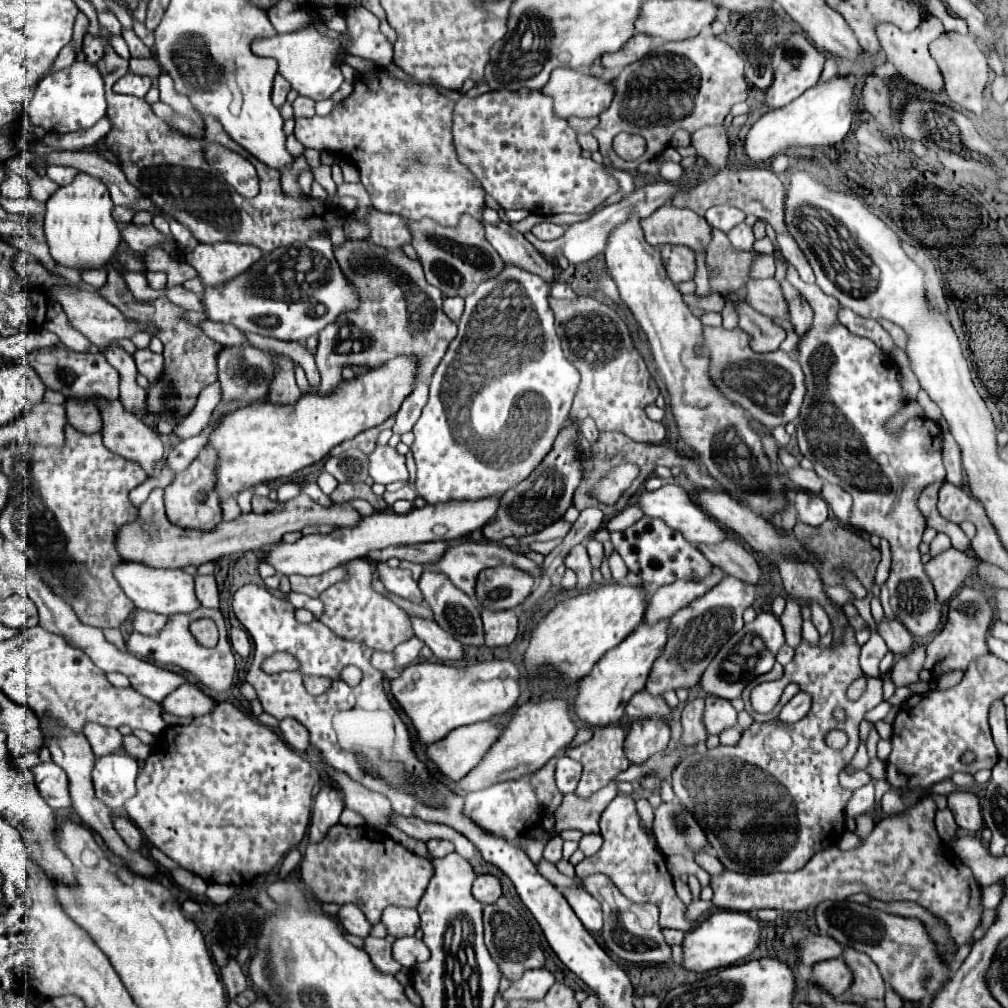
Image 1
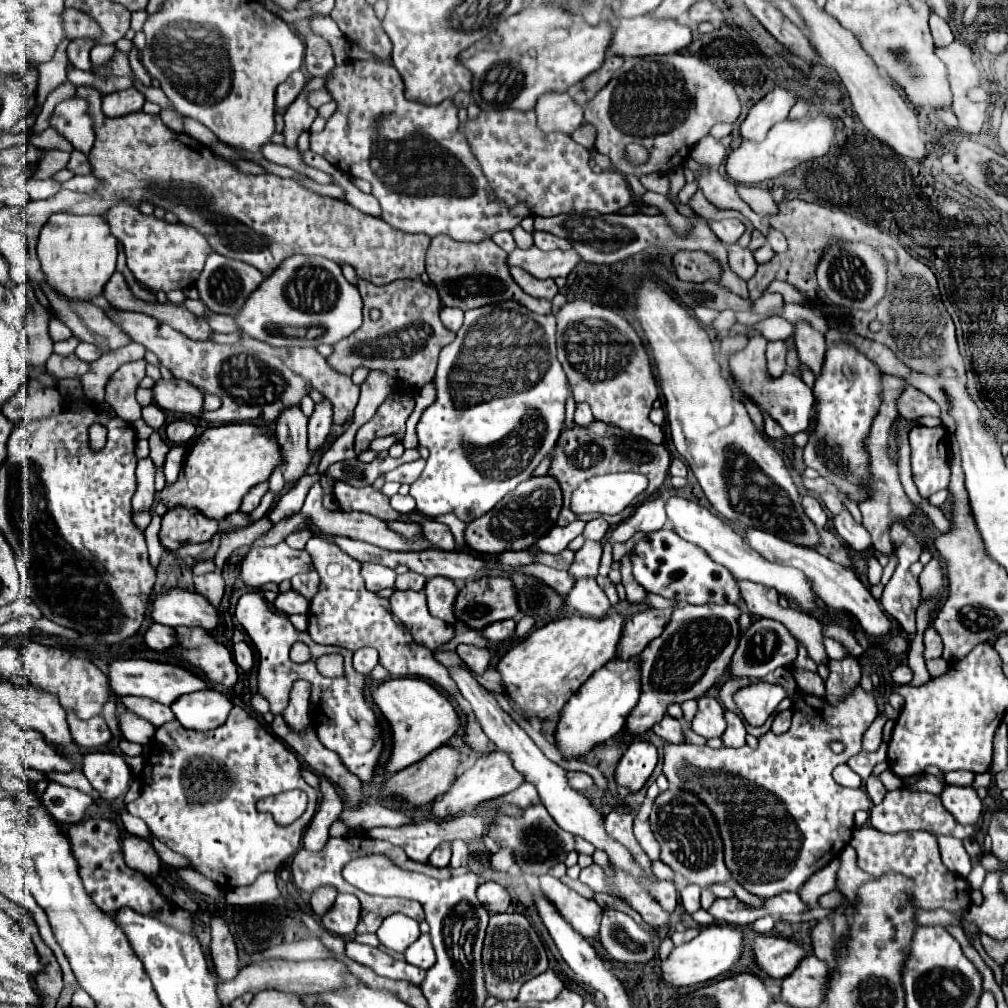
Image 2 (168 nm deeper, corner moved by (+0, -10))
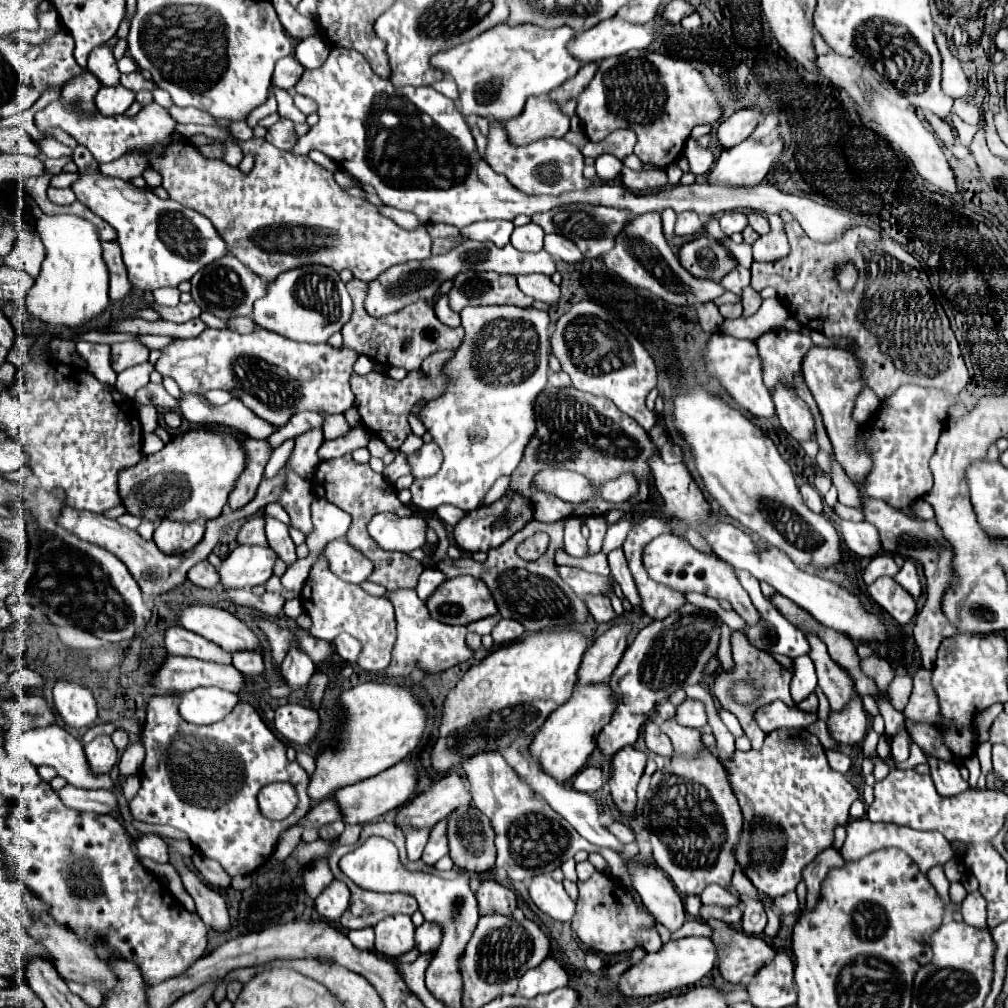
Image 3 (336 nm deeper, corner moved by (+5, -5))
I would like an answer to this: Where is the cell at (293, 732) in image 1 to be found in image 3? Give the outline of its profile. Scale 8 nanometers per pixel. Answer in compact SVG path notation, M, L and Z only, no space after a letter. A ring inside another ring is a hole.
M293 649L293 653L289 653L289 657L285 657L281 665L283 681L291 691L299 691L301 687L307 687L313 673L315 673L313 661L309 661L305 653L297 653L297 649Z

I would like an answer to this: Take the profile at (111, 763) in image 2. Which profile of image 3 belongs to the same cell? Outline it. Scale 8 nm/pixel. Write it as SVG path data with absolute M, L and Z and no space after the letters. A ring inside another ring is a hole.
M101 735L89 745L85 745L85 755L93 775L111 775L111 771L119 763L119 753L111 741L111 737Z

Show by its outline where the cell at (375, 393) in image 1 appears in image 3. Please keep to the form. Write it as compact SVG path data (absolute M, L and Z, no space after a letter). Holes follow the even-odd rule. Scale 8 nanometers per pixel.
M195 429L177 435L159 453L147 455L133 469L121 473L119 489L127 513L147 521L179 519L179 521L209 521L221 515L235 481L247 467L247 453L241 441L219 429Z

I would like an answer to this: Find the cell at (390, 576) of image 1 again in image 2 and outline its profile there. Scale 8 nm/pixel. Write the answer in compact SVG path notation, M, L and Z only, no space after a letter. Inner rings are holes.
M364 562L360 566L362 566L364 584L368 590L378 592L382 588L394 588L394 578L396 578L394 570L386 568L386 566L378 566L374 562Z

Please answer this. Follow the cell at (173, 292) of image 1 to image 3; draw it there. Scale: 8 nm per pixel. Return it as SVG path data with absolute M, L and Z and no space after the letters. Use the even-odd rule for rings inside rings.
M235 317L235 319L227 321L227 327L229 329L235 329L237 333L251 333L255 329L251 317Z

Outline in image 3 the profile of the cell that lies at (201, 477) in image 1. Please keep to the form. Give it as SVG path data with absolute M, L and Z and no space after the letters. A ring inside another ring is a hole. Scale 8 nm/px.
M163 519L155 529L153 541L159 545L159 549L163 553L177 555L177 553L185 553L185 551L193 549L201 541L203 533L205 533L203 521L185 523L185 521Z

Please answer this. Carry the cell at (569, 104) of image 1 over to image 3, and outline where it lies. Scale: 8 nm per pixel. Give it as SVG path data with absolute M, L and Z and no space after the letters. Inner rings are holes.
M539 95L539 97L529 97L523 113L511 121L505 121L505 129L509 133L509 139L517 145L537 141L541 137L563 137L569 131L569 117L561 111L561 105L553 101L549 95Z

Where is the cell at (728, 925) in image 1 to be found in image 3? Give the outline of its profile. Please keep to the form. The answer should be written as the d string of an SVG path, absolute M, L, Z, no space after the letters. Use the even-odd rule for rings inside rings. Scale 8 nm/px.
M683 937L669 941L657 953L647 953L637 965L623 973L619 979L619 989L627 997L645 997L669 993L675 987L689 987L703 979L717 963L717 947L709 937Z

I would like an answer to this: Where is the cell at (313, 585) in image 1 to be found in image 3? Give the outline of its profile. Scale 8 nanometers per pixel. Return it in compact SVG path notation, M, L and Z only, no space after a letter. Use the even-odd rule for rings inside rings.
M265 515L265 533L267 533L269 547L273 547L273 551L279 555L279 559L283 559L287 567L291 567L297 561L297 547L289 537L287 525L283 525L281 521L277 521L271 515Z

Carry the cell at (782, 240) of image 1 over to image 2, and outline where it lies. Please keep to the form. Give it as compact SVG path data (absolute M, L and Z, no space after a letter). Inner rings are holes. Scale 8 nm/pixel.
M770 228L770 232L768 232L768 244L772 246L772 250L774 252L786 252L786 248L788 248L788 244L786 244L786 238L784 238L784 234L780 232L780 230L774 230L774 228Z

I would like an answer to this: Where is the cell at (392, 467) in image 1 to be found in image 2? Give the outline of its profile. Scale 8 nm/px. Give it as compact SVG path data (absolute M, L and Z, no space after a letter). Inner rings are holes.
M416 460L416 462L406 462L400 464L398 468L394 468L392 472L386 474L386 480L396 480L400 484L412 484L416 482L416 478L422 474L426 460Z

